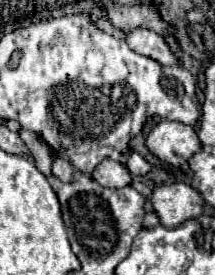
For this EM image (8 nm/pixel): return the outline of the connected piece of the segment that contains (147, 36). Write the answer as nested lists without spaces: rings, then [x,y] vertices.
[[[133,30],[127,36],[127,44],[131,50],[135,50],[137,54],[149,56],[157,62],[161,62],[163,66],[171,66],[171,64],[179,64],[179,60],[175,58],[175,54],[171,52],[171,48],[167,46],[165,38],[153,30]]]

